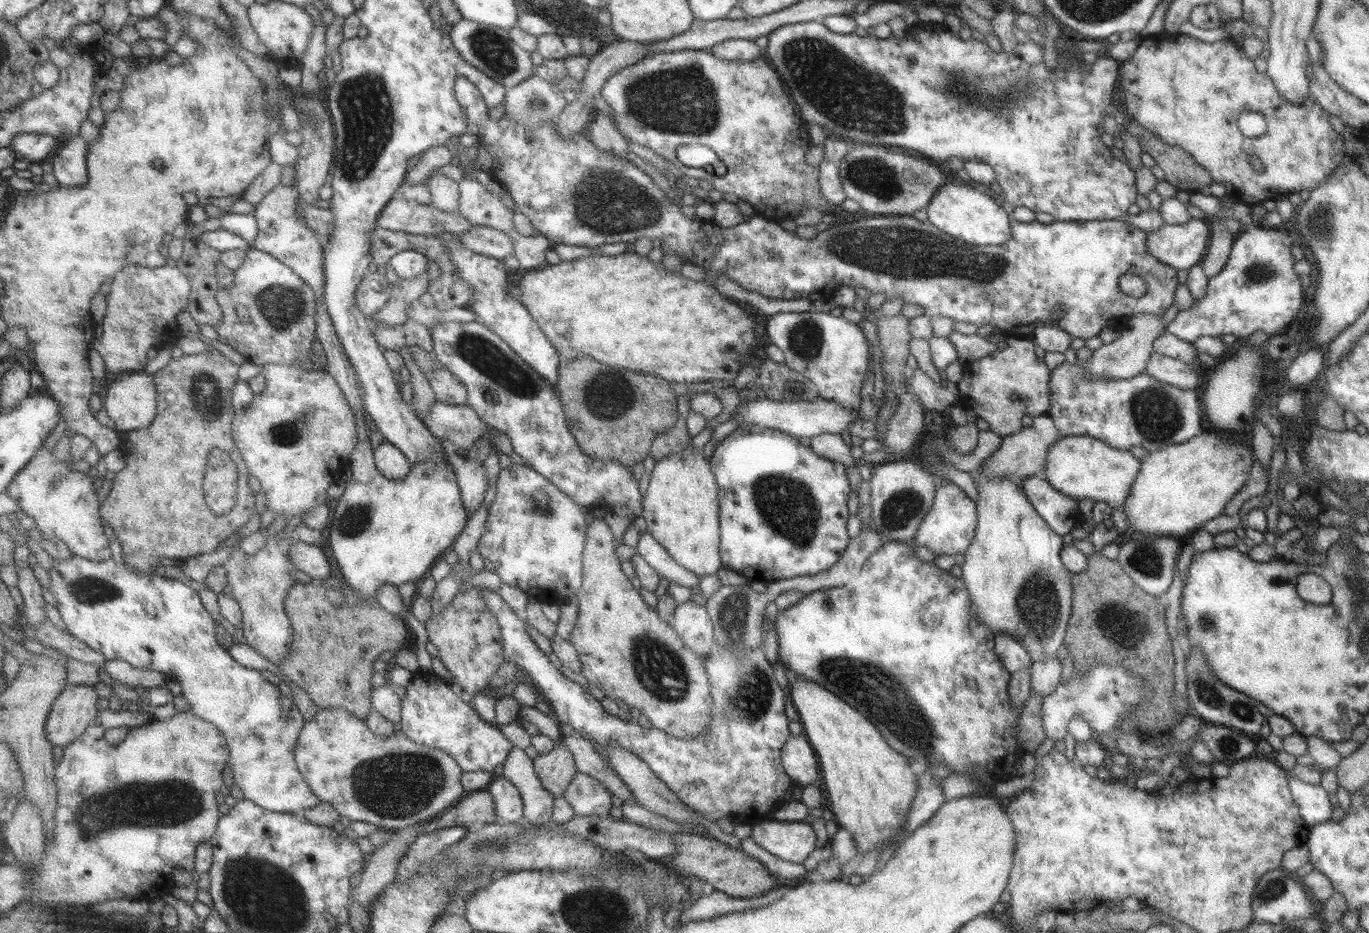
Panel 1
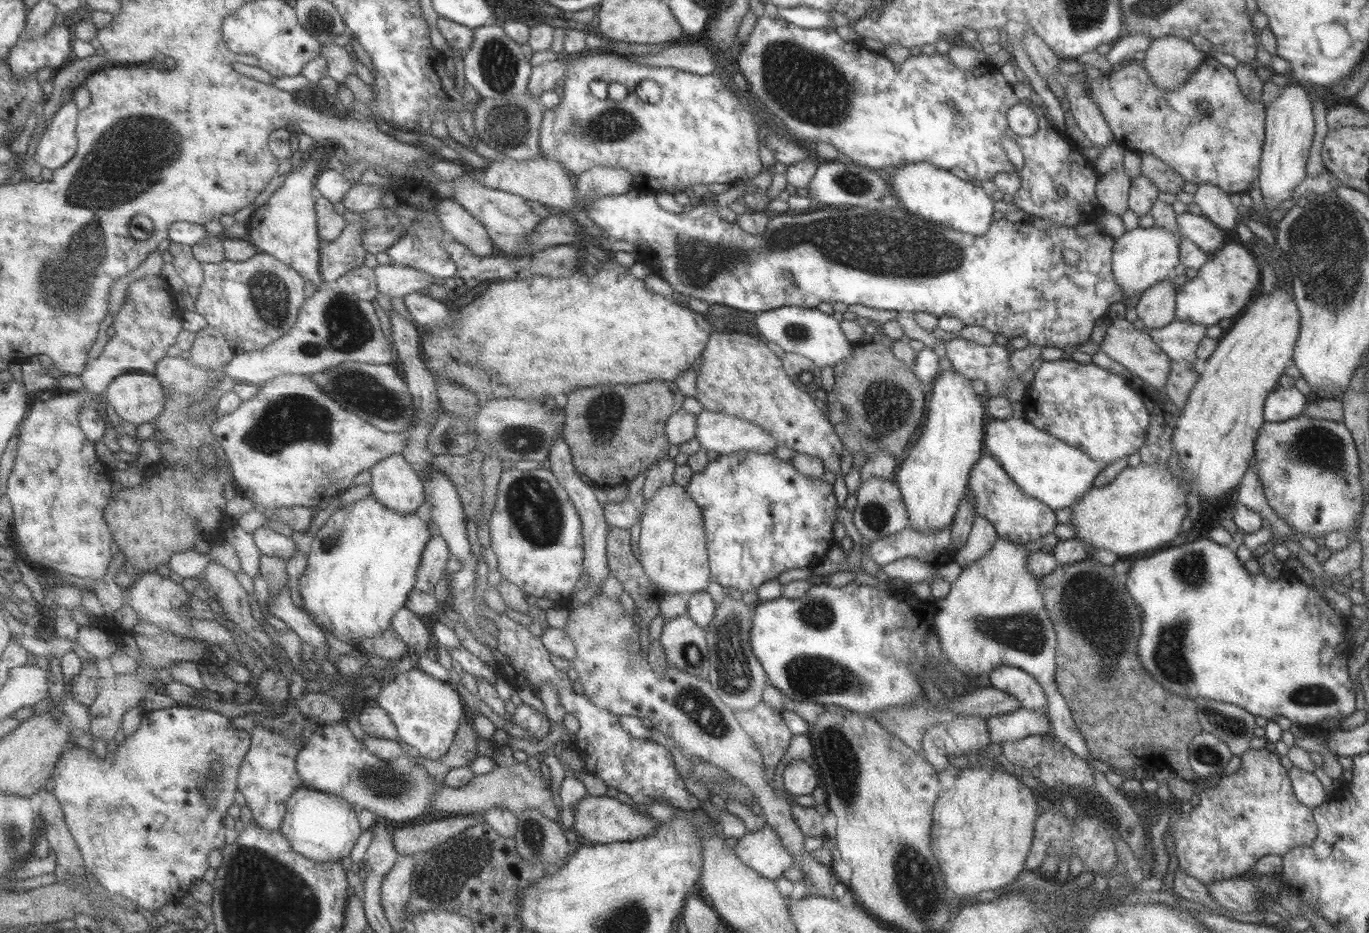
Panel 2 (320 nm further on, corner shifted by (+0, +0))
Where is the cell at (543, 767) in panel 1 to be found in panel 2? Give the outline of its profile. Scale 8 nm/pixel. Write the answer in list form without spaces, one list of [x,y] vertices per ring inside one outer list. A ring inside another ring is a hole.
[[[509,746],[501,747],[493,756],[495,767],[483,775],[475,775],[463,788],[452,788],[443,784],[443,788],[435,794],[433,811],[449,814],[484,814],[487,810],[501,808],[509,810],[517,816],[527,809],[536,809],[547,818],[557,819],[558,809],[553,805],[551,792],[543,781],[539,770],[530,771],[525,763],[516,762]]]

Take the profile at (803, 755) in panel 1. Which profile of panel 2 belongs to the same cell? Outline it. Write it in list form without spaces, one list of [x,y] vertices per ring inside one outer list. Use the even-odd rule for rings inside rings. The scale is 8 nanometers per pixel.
[[[795,760],[787,763],[783,770],[783,788],[793,798],[811,795],[819,785],[819,776],[816,768],[804,761]]]

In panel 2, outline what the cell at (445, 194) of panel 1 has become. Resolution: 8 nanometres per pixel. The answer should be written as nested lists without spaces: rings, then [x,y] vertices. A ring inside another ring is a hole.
[[[455,198],[440,199],[439,214],[443,228],[450,239],[459,243],[477,257],[498,254],[498,250],[491,243],[490,235],[483,225]]]

